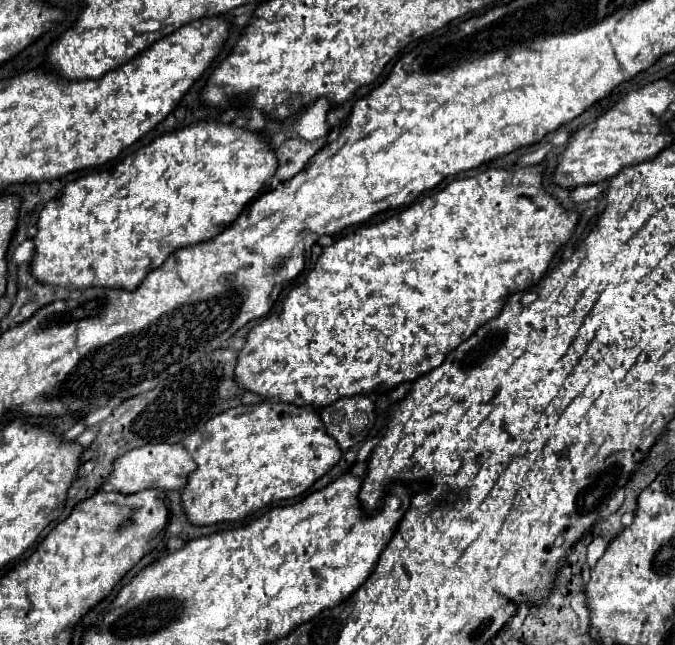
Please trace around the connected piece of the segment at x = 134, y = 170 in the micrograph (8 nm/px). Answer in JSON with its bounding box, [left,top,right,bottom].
[31,122,277,290]

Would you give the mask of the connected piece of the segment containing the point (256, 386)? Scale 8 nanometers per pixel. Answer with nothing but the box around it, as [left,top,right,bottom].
[235,166,577,410]

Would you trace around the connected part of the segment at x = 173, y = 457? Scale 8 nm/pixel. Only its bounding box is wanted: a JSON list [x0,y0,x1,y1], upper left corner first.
[105,444,195,494]

